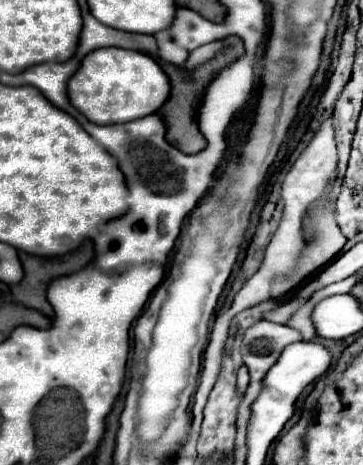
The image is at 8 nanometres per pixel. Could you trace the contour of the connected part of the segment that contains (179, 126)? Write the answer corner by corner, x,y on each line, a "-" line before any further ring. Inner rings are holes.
226,38
226,48
224,48
214,60
210,60
210,62
206,62
206,64
194,68
192,72
184,72
184,68
178,68
178,66
172,66
172,64
166,64
166,62
158,60
160,66
164,68
164,72
168,74
170,84
172,84
172,98
170,98
170,100
162,106
162,110
160,110
160,114
164,116
166,126
168,126
166,140
168,140
172,146
180,148
184,154
196,154
196,152
200,152
200,150
206,148
206,138
202,136
202,132
200,132
200,128
198,128
198,124
196,124
198,104
202,102
204,90
206,90
208,84
214,80
214,76
220,74
224,68
228,68
234,60
242,58
242,56
244,56
244,44
242,44
242,40
240,40
240,38
-
170,126
172,126
172,130
170,130
-
170,132
172,132
172,136
170,136

